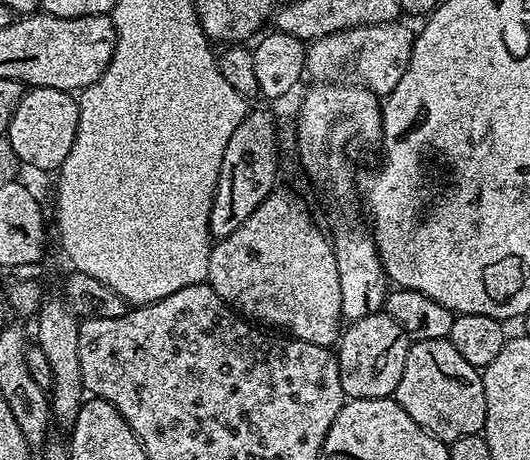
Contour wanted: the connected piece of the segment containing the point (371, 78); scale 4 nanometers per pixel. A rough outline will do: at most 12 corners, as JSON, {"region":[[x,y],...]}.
{"region":[[361,24],[313,41],[314,84],[353,78],[389,96],[406,76],[415,29]]}

